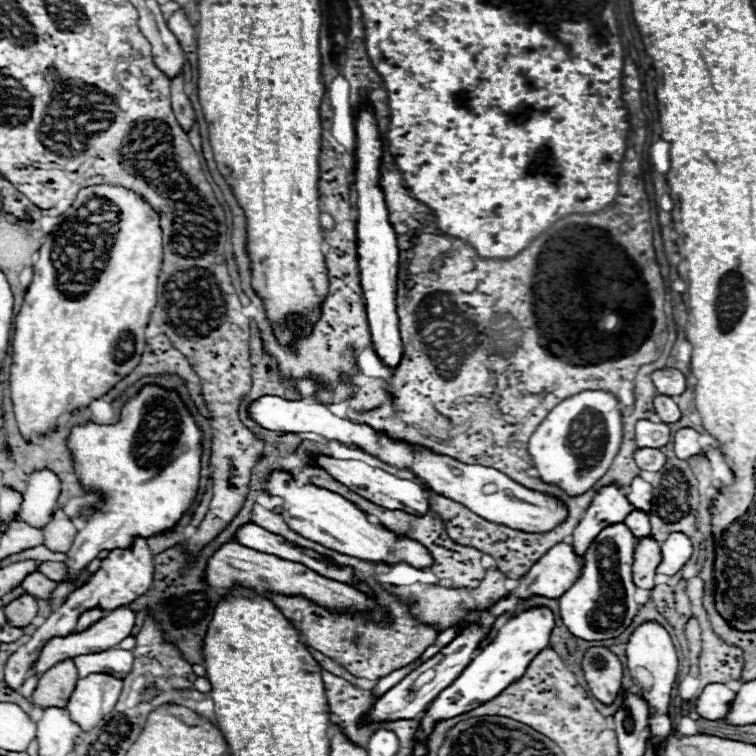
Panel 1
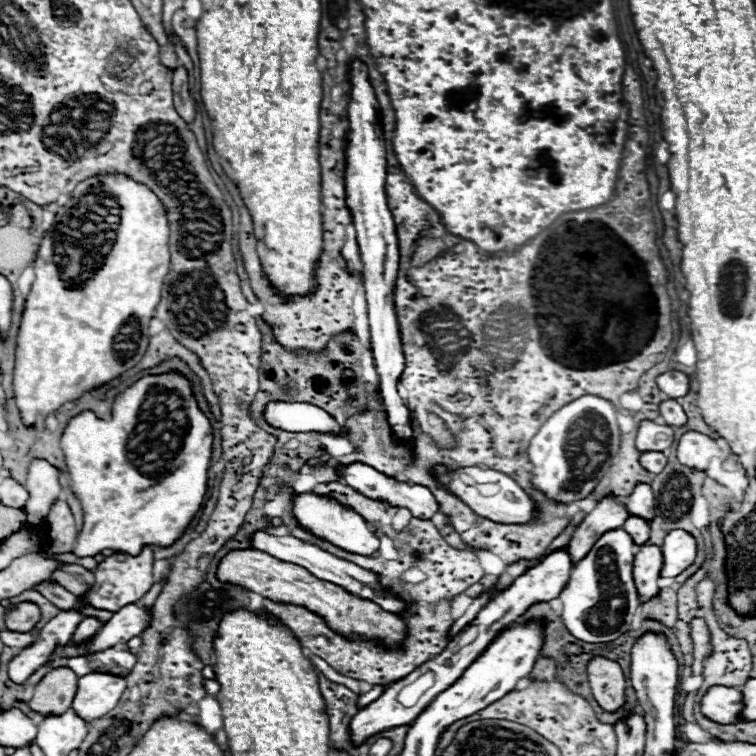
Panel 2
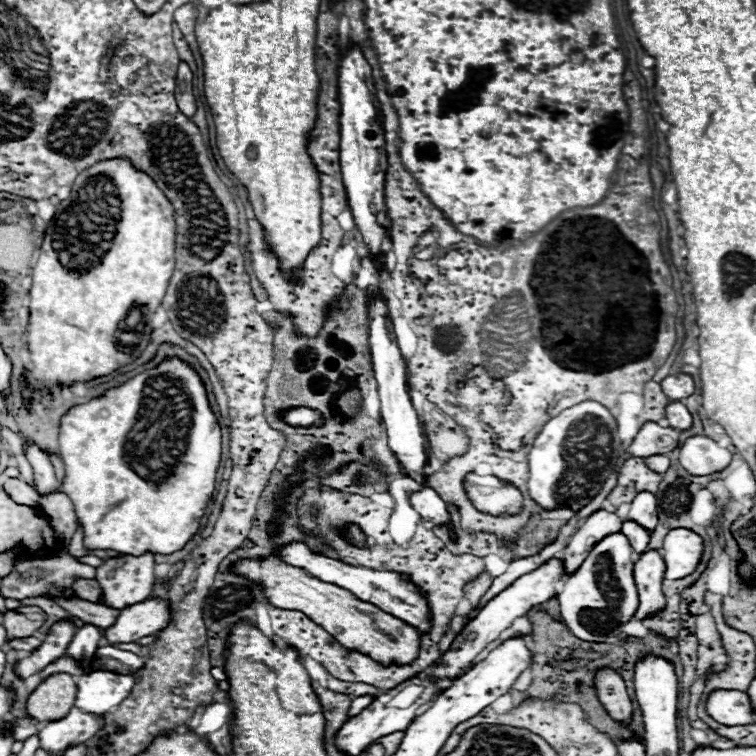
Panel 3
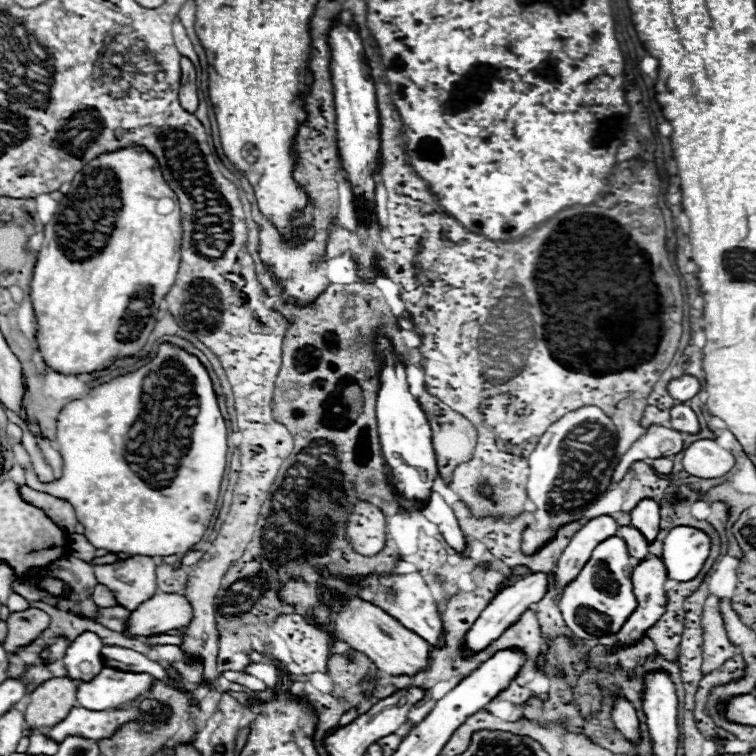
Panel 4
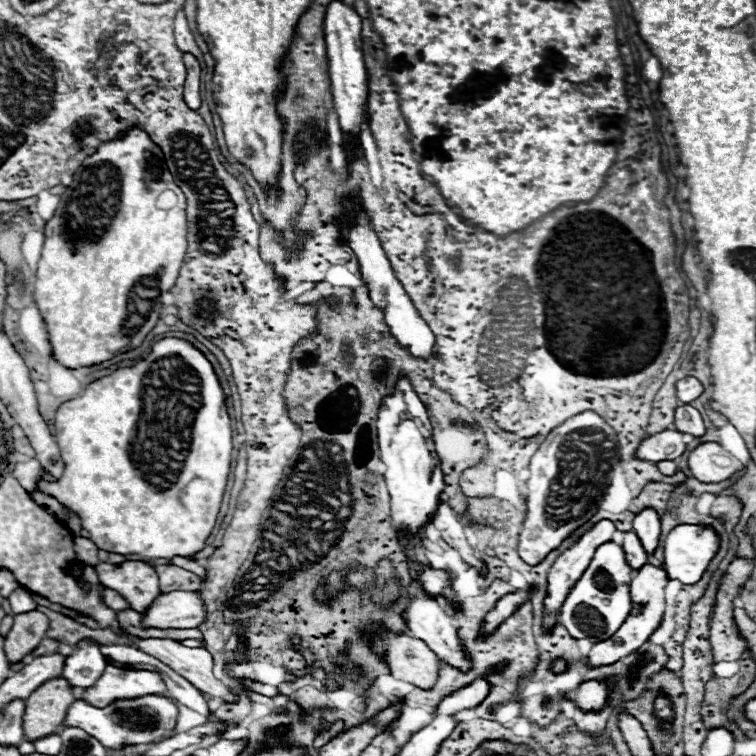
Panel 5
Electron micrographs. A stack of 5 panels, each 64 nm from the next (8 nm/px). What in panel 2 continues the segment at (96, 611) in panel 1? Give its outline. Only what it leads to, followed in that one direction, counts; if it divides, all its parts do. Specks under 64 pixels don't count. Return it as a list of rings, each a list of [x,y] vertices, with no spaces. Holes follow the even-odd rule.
[[[84,618],[80,624],[78,624],[78,630],[74,632],[74,644],[78,644],[78,640],[90,640],[90,636],[94,636],[94,632],[98,632],[102,624],[96,620],[96,618]]]

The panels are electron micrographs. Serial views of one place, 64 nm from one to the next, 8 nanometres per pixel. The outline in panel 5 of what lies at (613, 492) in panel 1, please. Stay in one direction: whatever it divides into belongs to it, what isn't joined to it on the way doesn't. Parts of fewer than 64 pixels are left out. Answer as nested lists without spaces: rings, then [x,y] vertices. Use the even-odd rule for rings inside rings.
[[[602,520],[590,532],[582,534],[580,540],[556,560],[556,564],[548,572],[546,598],[544,598],[544,620],[542,620],[542,628],[544,630],[552,630],[556,626],[558,614],[560,614],[560,608],[562,608],[562,600],[566,598],[566,592],[570,592],[570,588],[578,582],[578,576],[582,576],[582,572],[586,572],[586,564],[590,564],[590,560],[592,560],[592,556],[594,556],[594,552],[598,548],[598,544],[606,544],[606,540],[612,540],[614,532],[616,532],[614,524],[610,520]]]

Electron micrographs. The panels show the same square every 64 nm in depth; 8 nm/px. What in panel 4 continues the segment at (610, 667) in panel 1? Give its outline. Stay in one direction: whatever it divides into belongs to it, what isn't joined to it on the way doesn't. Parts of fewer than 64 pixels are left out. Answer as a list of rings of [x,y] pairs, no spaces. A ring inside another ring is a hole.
[[[620,696],[614,704],[614,710],[612,710],[612,720],[616,724],[616,728],[624,734],[626,740],[630,740],[632,744],[640,742],[640,722],[636,718],[636,710],[632,708],[632,704]]]

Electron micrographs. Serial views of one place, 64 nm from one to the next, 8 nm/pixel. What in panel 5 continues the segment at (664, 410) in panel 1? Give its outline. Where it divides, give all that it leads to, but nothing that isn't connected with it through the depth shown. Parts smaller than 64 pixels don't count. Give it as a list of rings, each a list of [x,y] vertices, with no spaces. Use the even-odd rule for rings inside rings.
[[[684,404],[684,406],[676,408],[676,420],[674,420],[674,424],[676,424],[678,432],[684,432],[684,434],[692,434],[692,436],[706,434],[702,414],[696,408],[692,408],[690,404]]]

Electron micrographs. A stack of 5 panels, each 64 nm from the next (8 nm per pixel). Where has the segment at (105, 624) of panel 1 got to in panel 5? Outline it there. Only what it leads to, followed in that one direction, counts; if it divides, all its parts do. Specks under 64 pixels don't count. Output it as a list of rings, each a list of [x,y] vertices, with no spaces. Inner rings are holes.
[[[168,592],[156,598],[156,602],[150,606],[150,610],[144,616],[146,626],[154,628],[198,628],[206,620],[206,604],[202,602],[200,592]]]

